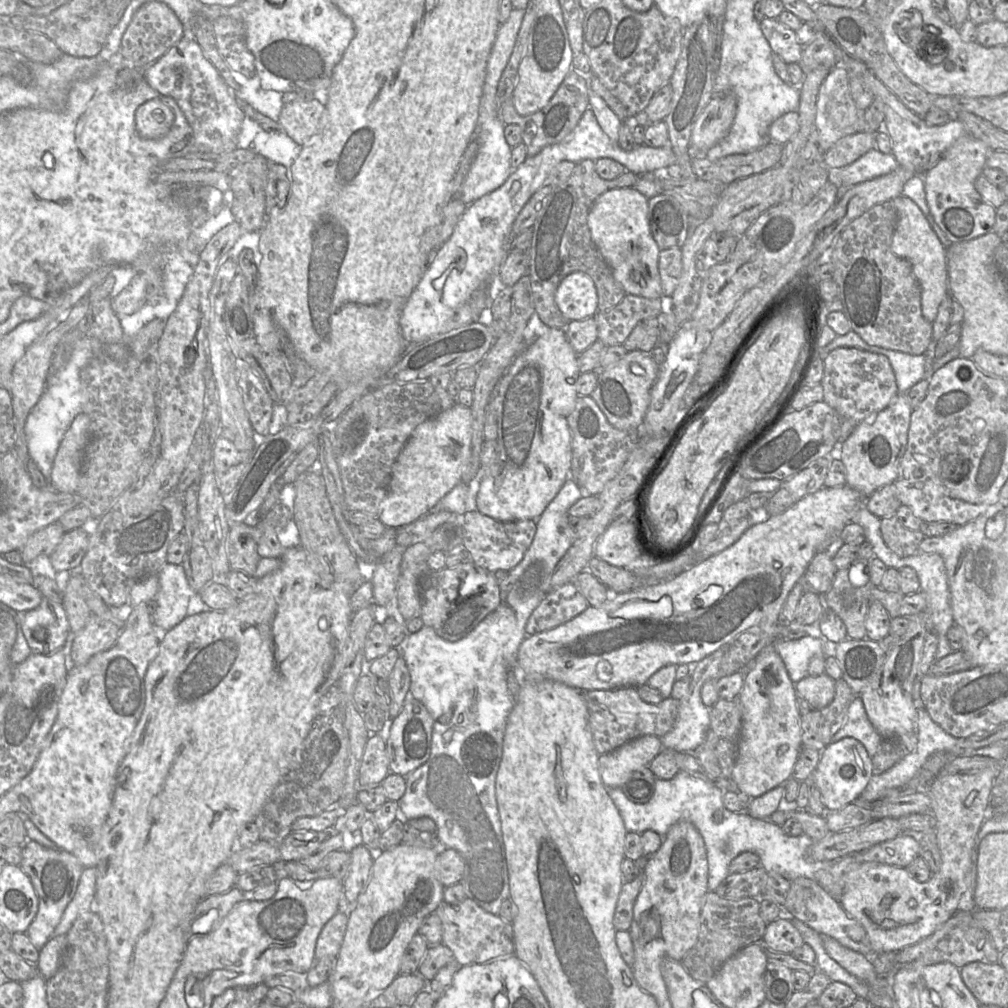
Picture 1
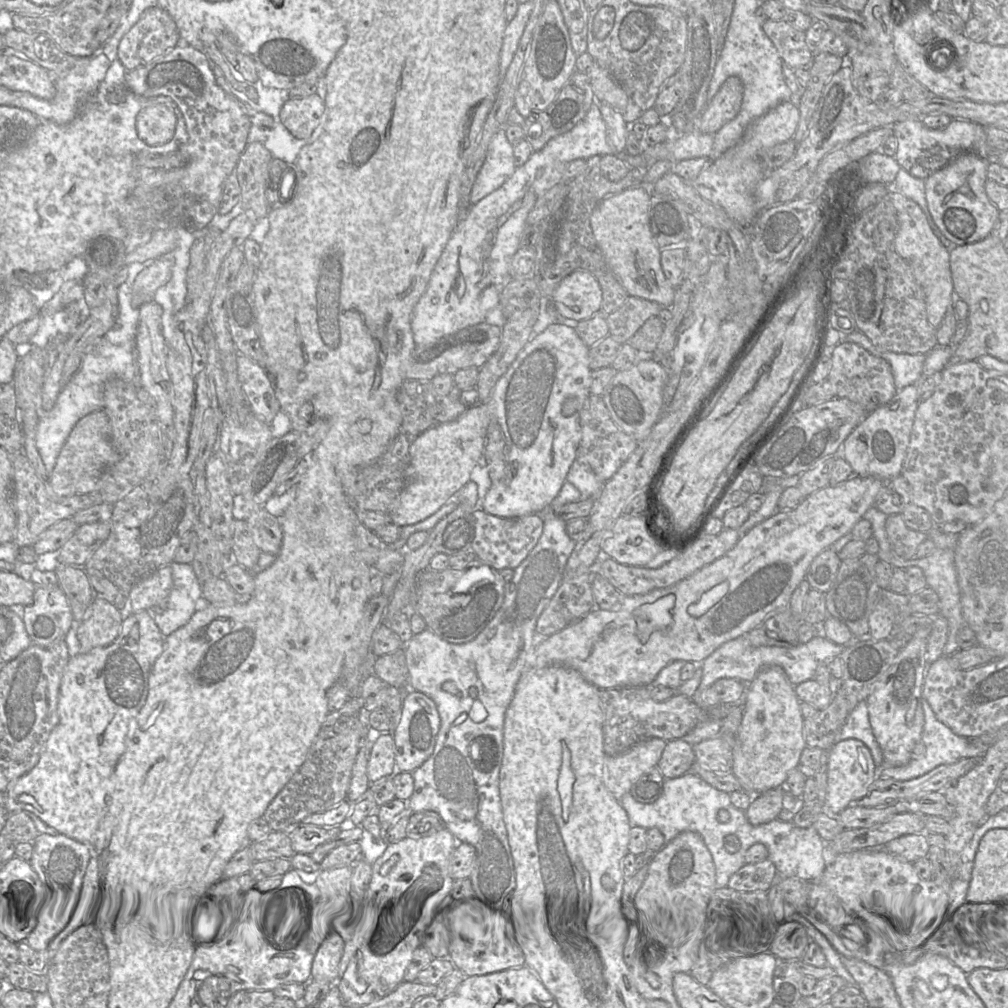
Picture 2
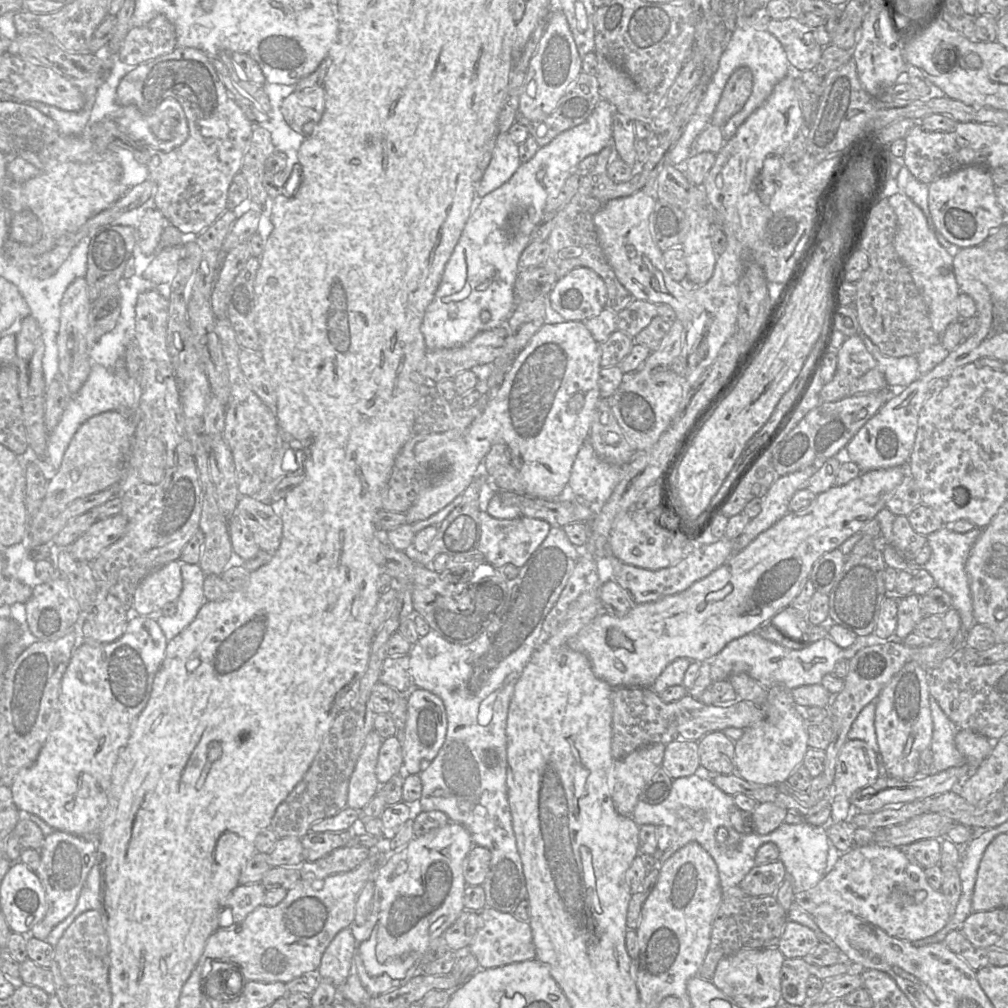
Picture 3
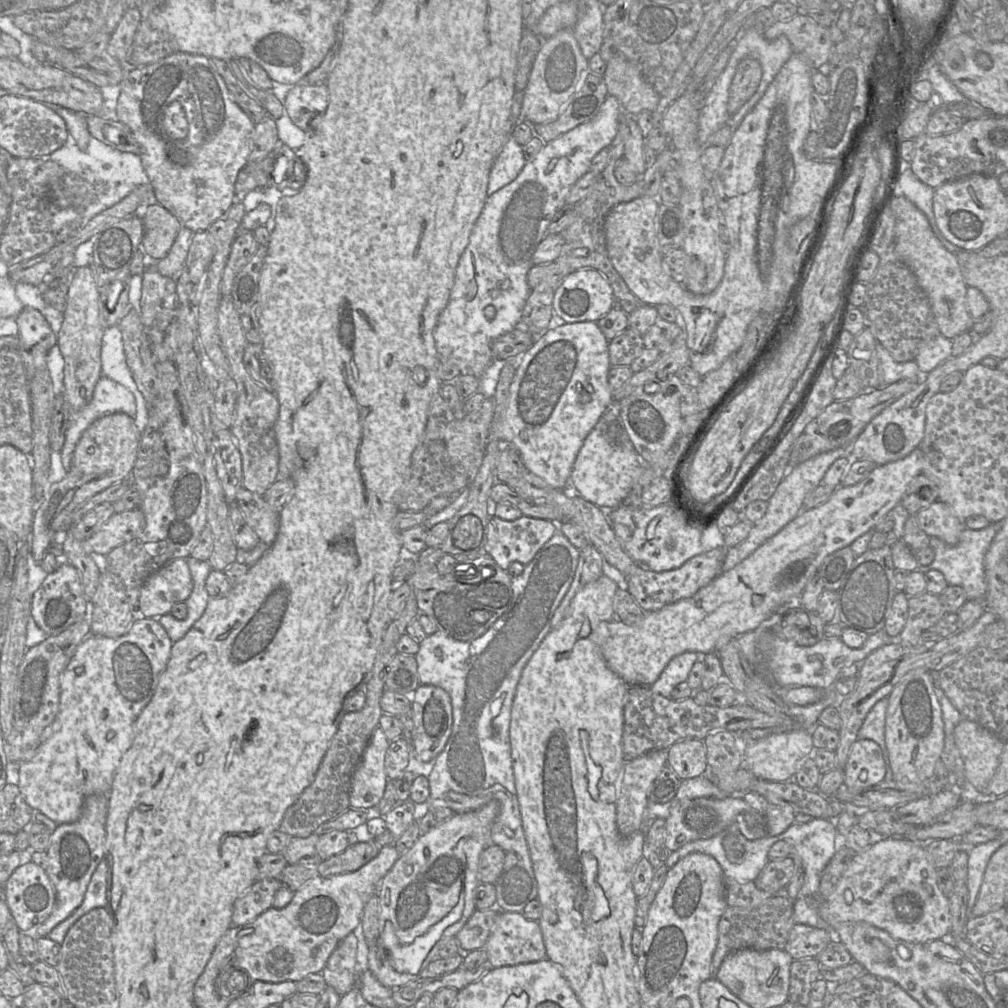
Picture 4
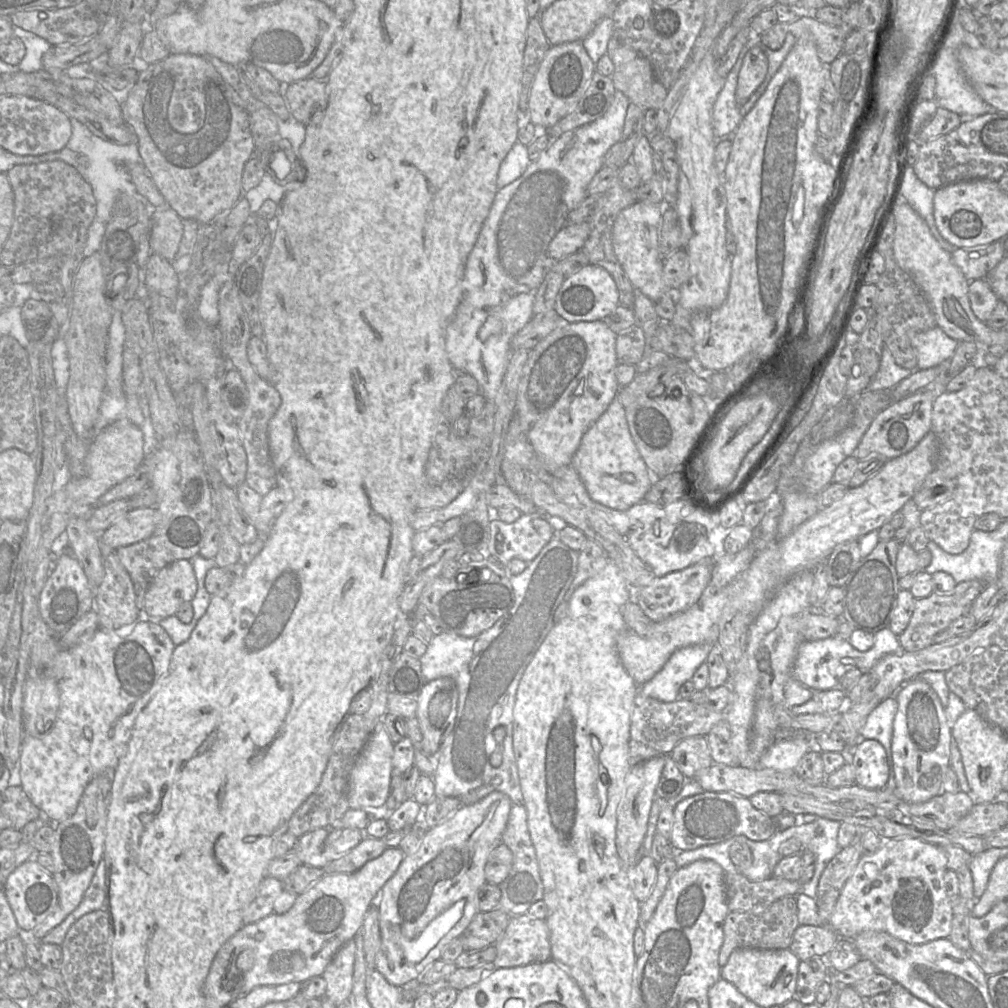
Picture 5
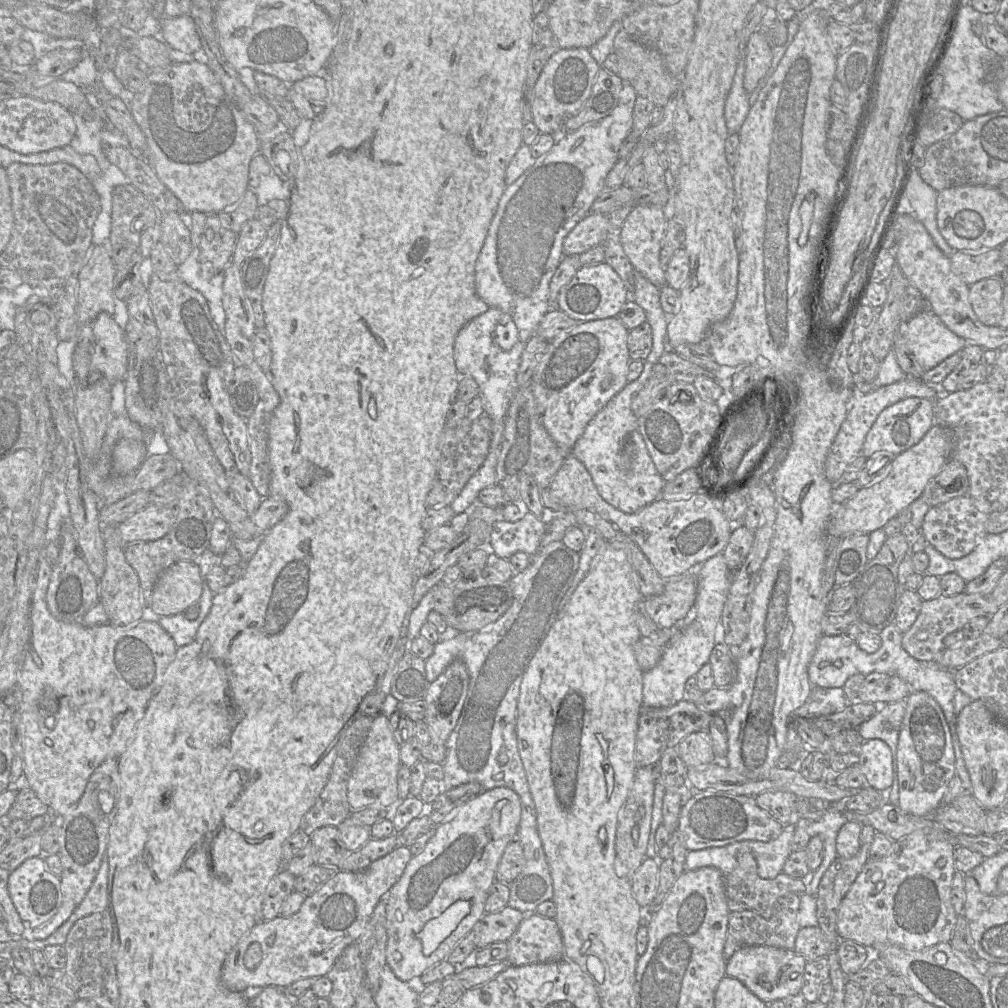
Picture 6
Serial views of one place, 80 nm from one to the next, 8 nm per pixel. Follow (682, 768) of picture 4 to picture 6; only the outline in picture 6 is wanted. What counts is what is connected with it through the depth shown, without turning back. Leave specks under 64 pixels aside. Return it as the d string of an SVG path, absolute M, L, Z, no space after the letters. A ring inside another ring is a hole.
M707 730L689 734L676 748L687 768L700 767L713 762L723 767L728 766L726 759L716 759Z

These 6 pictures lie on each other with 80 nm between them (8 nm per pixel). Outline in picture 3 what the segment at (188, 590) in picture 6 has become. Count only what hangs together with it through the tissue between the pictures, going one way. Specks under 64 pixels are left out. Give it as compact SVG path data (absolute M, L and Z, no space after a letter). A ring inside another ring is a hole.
M171 561L160 569L147 575L137 586L132 608L140 615L147 616L158 613L167 603L178 599L183 588L179 561Z

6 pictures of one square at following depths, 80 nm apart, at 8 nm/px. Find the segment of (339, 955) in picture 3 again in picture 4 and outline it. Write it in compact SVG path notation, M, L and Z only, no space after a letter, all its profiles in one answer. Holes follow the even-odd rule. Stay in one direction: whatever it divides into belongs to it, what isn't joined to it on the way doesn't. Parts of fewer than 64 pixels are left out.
M351 932L333 950L321 971L326 985L340 996L357 985L356 952L357 939Z

